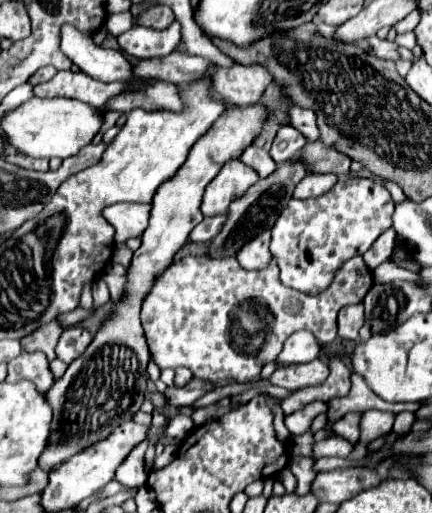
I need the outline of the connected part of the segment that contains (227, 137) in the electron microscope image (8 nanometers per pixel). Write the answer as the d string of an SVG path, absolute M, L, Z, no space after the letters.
M252 105L252 107L244 107L244 109L232 107L232 109L224 111L224 115L220 117L220 123L216 123L216 127L212 127L212 131L208 131L208 135L204 135L204 139L200 139L200 143L196 143L196 147L192 147L184 167L180 167L180 171L174 175L174 179L168 179L168 183L164 183L160 187L160 191L156 191L154 201L152 201L152 221L148 225L148 231L144 231L144 235L142 235L142 245L134 251L132 263L126 273L126 291L124 291L122 299L112 303L112 313L102 321L92 343L86 347L86 351L80 357L76 357L68 365L66 373L60 379L56 379L56 383L44 395L44 399L52 407L54 415L52 415L52 423L50 423L48 445L42 451L42 455L38 457L40 469L52 471L56 465L68 461L72 455L92 447L92 443L106 439L118 427L120 419L130 421L132 415L144 403L144 393L146 393L146 383L148 383L146 369L150 363L150 349L148 349L144 329L140 323L140 309L142 309L144 297L150 293L152 285L156 283L156 277L174 263L174 255L186 245L188 235L196 227L196 223L200 223L200 219L204 219L204 215L200 213L200 203L202 203L202 195L204 195L206 185L218 175L222 163L226 163L232 157L238 157L240 151L244 151L244 145L254 141L254 137L260 133L262 121L264 121L264 107L262 105Z

